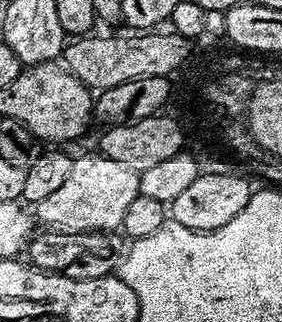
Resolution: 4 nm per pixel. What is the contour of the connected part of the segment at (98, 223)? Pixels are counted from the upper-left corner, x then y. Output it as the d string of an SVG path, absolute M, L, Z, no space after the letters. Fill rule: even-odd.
M93 152L73 157L70 176L46 200L35 203L34 214L45 222L45 227L60 232L85 234L88 230L115 231L126 216L126 207L140 192L140 175L118 160L110 160L105 154Z

